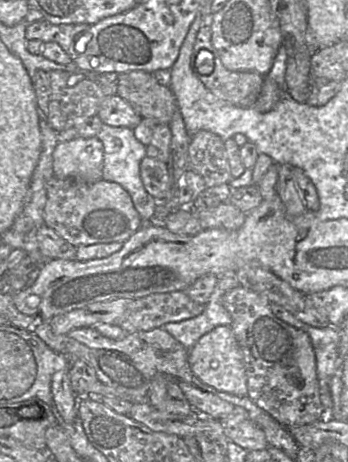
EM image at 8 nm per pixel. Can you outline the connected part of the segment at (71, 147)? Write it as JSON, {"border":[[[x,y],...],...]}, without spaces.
{"border":[[[97,137],[60,142],[53,152],[54,175],[88,183],[103,180],[104,146]]]}

